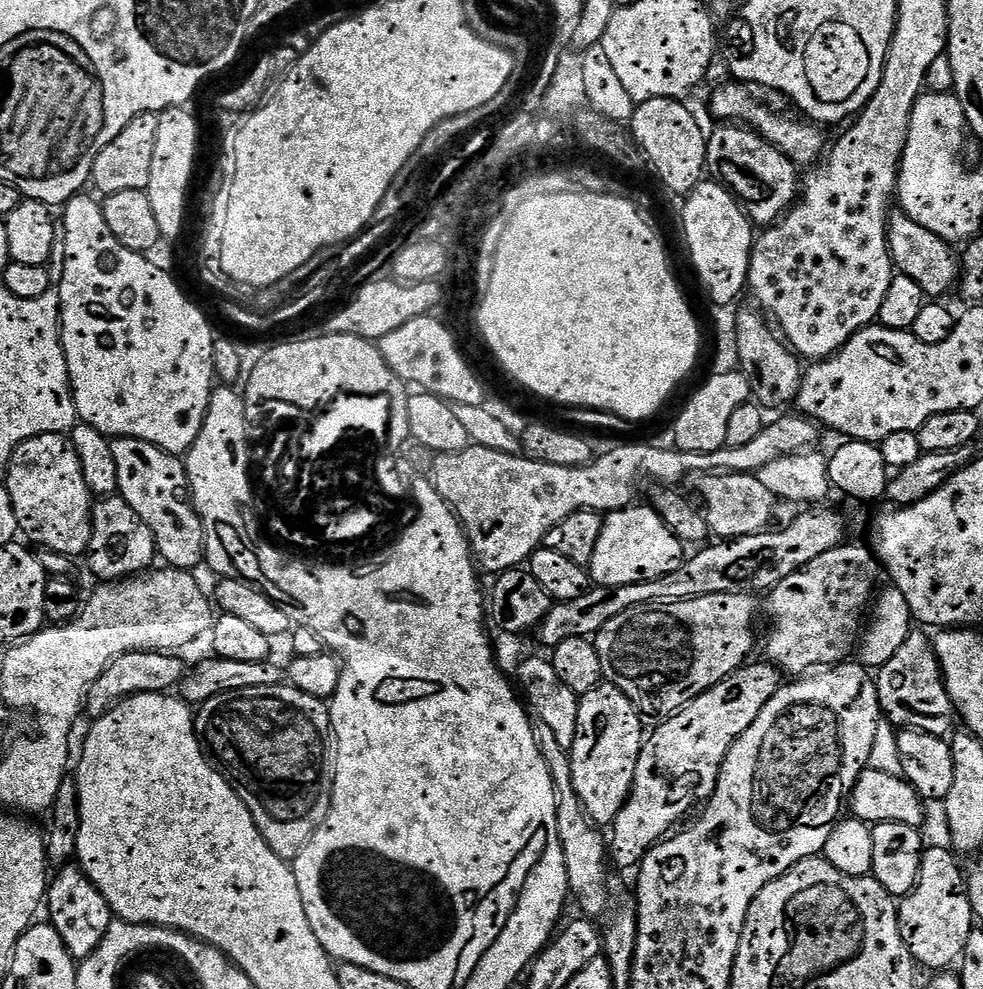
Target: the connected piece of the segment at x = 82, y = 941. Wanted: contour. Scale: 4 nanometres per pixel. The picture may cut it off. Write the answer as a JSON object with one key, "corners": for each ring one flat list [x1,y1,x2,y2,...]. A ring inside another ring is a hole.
{"corners":[[64,866,57,872,60,873,51,877,46,893,46,912,48,908,49,916,47,919,52,928,58,930,73,960,79,962,94,954,102,938,106,938,106,930,110,930,114,919,112,908,98,890,98,886,94,886,94,882,90,882,88,875,79,867]]}

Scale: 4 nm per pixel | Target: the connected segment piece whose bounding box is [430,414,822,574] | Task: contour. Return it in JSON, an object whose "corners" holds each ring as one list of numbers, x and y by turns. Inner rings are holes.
{"corners":[[803,414,784,416,781,420,765,423,762,434,747,446,727,446,714,450,710,454,690,454,675,447,655,448,652,444,624,444,605,456,597,455,590,464,582,466,550,466,546,462,532,460,529,456,502,450,486,450,486,446,472,444,457,452,442,452,435,457,430,471,430,479,436,485,438,494,456,513,464,525,464,533,472,546,472,555,479,567,491,574,499,574,519,568,531,557,537,548,543,545,546,534,558,522,570,518,575,512,598,512,607,514,623,508,633,507,637,503,636,491,647,480,657,480,660,486,680,486,683,480,695,477,699,473,746,472,758,474,762,466,774,462,774,458,793,456,796,452,815,449,820,440,821,425]]}

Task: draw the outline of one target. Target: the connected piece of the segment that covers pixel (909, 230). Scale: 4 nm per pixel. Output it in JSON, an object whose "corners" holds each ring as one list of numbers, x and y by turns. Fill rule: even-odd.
{"corners":[[896,210,888,218,888,249,892,255,893,269,906,278,914,278,922,286,925,297,944,298,948,291,957,287,960,279,961,261,954,253,953,245,930,234,926,226,918,226,903,210]]}

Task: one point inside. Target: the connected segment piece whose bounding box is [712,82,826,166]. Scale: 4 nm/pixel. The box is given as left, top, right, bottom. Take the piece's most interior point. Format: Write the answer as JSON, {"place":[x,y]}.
{"place":[802,141]}

